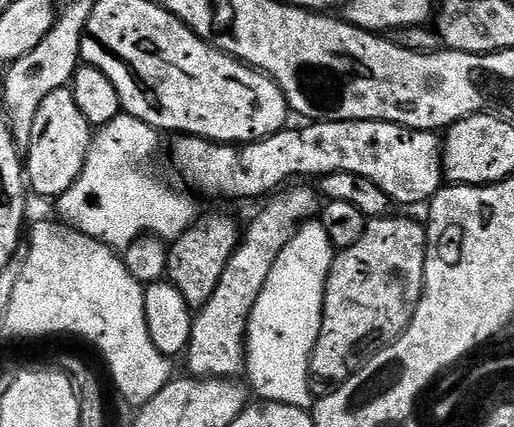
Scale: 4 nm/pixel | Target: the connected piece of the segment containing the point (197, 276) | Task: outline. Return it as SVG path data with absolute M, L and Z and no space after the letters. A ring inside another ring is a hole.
M212 218L209 222L197 221L195 226L168 246L166 278L174 288L178 288L188 306L199 308L210 300L210 296L214 296L214 288L218 288L218 280L222 280L222 272L239 246L241 237L241 227L236 227L234 219Z

